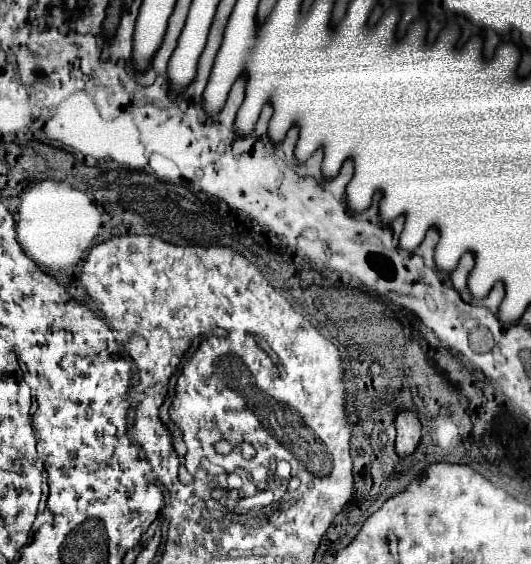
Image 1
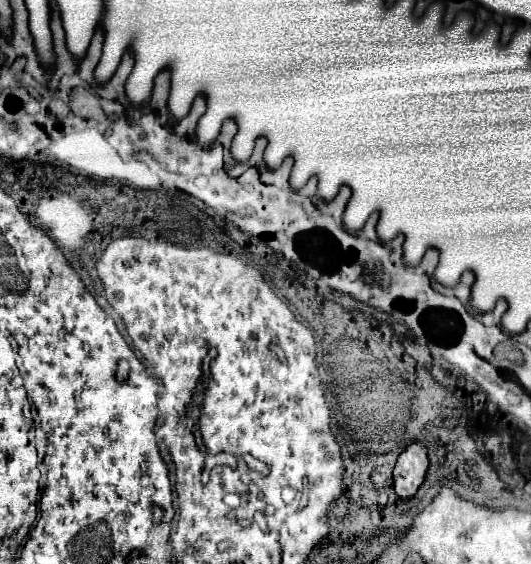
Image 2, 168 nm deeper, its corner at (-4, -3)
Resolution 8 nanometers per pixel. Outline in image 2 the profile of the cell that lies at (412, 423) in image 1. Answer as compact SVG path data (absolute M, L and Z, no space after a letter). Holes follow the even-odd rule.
M413 440L399 454L399 460L395 464L395 470L393 470L395 492L401 498L411 498L425 478L427 466L429 466L429 460L427 460L425 444L419 442L419 440Z

